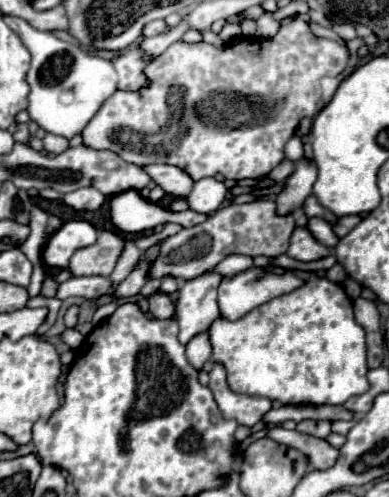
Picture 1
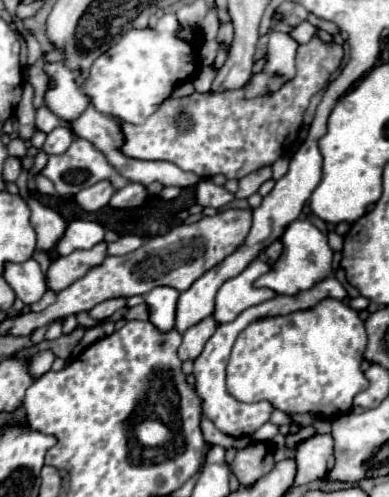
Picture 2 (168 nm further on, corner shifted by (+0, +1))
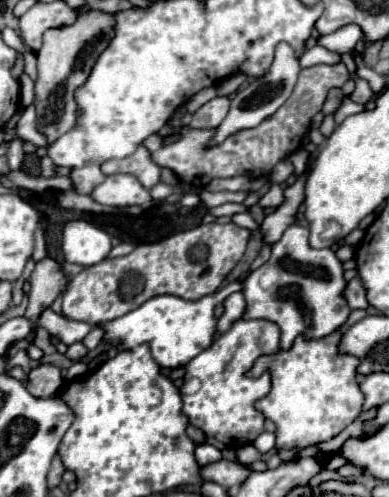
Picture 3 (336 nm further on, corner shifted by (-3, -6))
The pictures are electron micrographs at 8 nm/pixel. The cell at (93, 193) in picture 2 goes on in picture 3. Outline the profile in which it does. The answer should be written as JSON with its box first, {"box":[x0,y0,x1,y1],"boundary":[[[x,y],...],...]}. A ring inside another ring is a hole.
{"box":[90,174,154,208],"boundary":[[[132,174],[106,176],[106,180],[102,184],[98,184],[92,190],[90,196],[96,202],[106,204],[106,206],[132,206],[132,204],[138,204],[138,206],[150,208],[154,204],[154,200],[150,198],[150,192]]]}

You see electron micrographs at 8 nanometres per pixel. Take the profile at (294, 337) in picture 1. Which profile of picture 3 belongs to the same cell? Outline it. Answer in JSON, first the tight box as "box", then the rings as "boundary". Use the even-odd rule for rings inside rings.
{"box":[250,332,364,462],"boundary":[[[334,332],[322,340],[304,340],[298,336],[294,346],[276,356],[262,356],[250,370],[258,376],[264,370],[272,374],[272,390],[256,402],[256,408],[276,424],[276,454],[282,462],[296,460],[296,450],[316,446],[338,436],[360,412],[364,394],[356,384],[356,356],[338,356],[342,332]]]}

